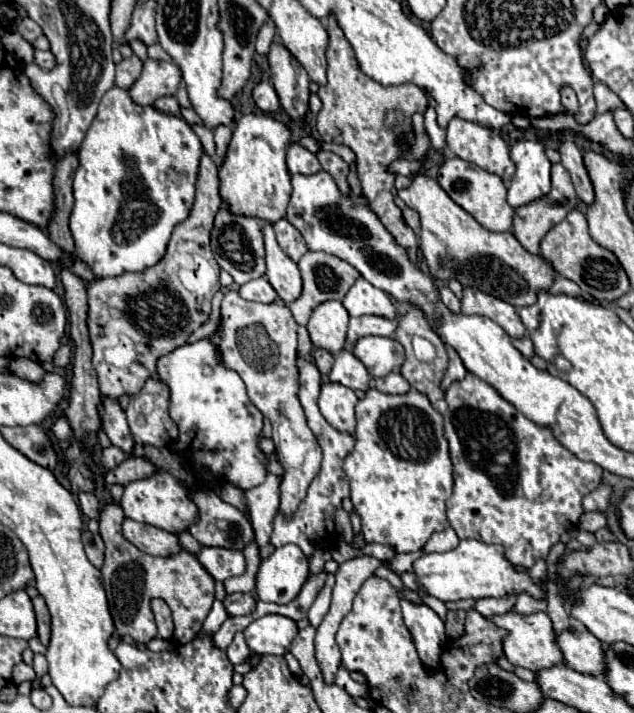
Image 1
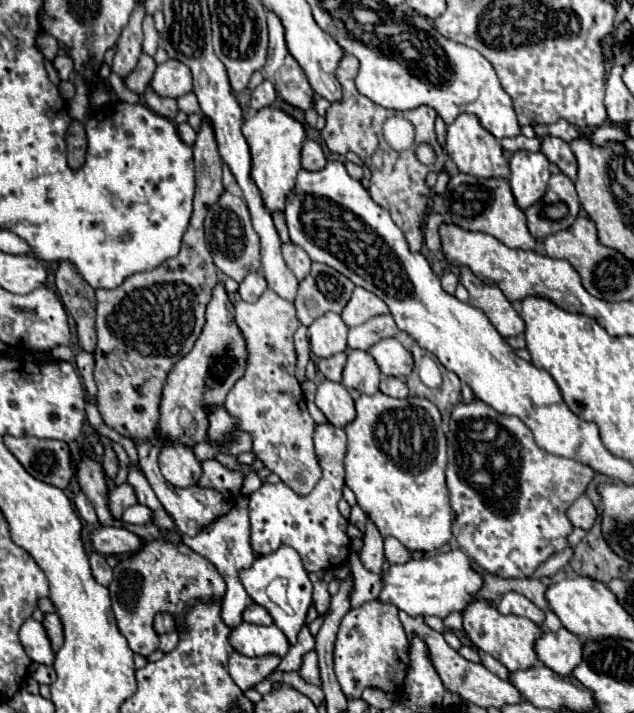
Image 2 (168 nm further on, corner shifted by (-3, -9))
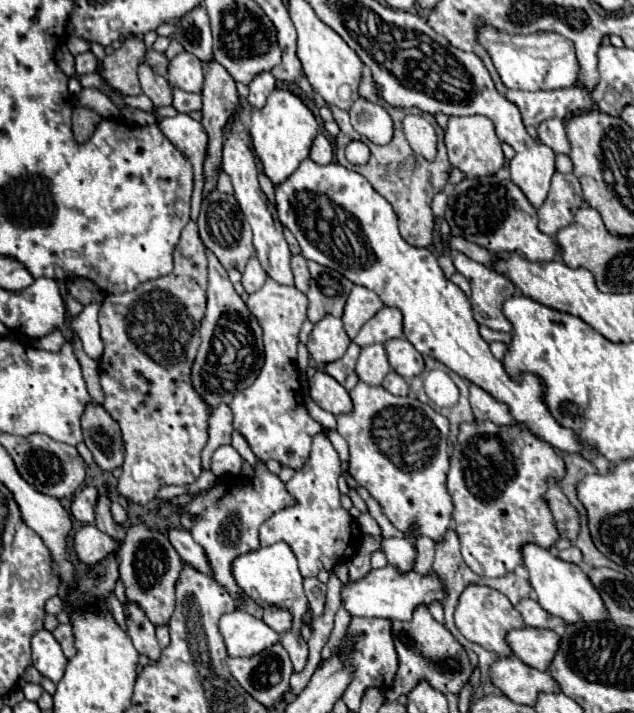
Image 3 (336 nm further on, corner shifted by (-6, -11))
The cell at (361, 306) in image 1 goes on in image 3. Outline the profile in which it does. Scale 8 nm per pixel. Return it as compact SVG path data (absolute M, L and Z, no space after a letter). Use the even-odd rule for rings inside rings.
M353 286L347 304L345 304L345 314L343 314L343 324L347 336L353 340L359 332L359 328L377 312L383 308L383 302L379 296L363 286Z

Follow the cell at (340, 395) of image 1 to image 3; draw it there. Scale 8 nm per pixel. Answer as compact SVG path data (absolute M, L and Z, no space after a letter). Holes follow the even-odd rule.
M317 370L309 382L309 394L311 394L311 400L331 412L331 414L343 414L343 412L351 412L353 404L351 404L351 396L349 392L335 380L331 378L327 372L321 372Z

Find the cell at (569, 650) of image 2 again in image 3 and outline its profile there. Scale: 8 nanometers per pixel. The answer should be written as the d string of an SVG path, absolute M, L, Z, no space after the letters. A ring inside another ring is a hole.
M515 628L505 636L511 652L527 666L547 670L555 648L559 648L559 636L553 630L543 628Z

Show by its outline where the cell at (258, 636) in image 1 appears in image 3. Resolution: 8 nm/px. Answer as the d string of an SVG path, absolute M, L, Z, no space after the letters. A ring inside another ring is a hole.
M243 610L223 614L219 620L219 632L225 640L229 656L255 656L279 642L279 634L269 628L261 618L255 618Z

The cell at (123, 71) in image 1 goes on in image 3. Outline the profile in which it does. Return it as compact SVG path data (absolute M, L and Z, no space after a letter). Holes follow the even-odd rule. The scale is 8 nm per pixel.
M147 50L145 54L145 62L153 68L155 74L161 74L161 76L167 76L167 66L169 66L169 60L165 54L161 52L155 52L155 50Z

